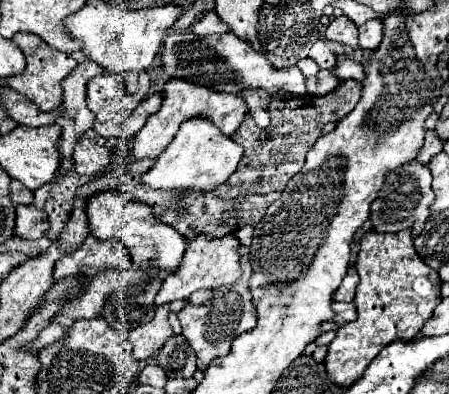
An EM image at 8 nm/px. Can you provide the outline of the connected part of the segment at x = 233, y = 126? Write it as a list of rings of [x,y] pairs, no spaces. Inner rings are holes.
[[[171,78],[163,86],[163,104],[161,104],[161,108],[147,118],[145,126],[135,136],[133,156],[137,160],[157,158],[159,152],[175,138],[175,134],[179,130],[179,124],[183,120],[199,116],[199,114],[213,120],[213,124],[217,124],[219,130],[223,130],[227,136],[233,136],[233,132],[241,126],[241,122],[245,118],[245,112],[247,112],[247,106],[245,106],[245,100],[239,94],[221,94],[221,92],[209,90],[207,86],[197,86],[197,84],[185,82],[181,78]]]

